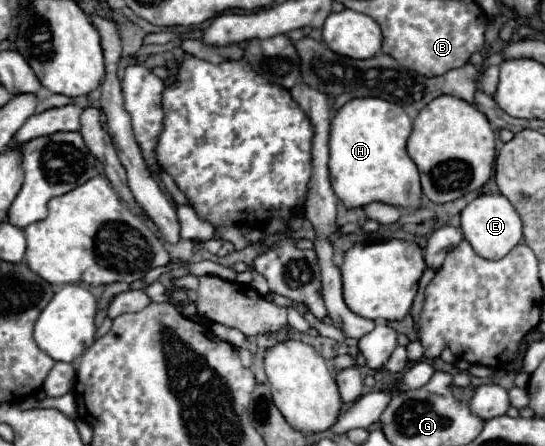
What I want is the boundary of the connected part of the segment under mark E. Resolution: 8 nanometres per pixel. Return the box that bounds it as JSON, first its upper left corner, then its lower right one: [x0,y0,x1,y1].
[461,194,523,260]

